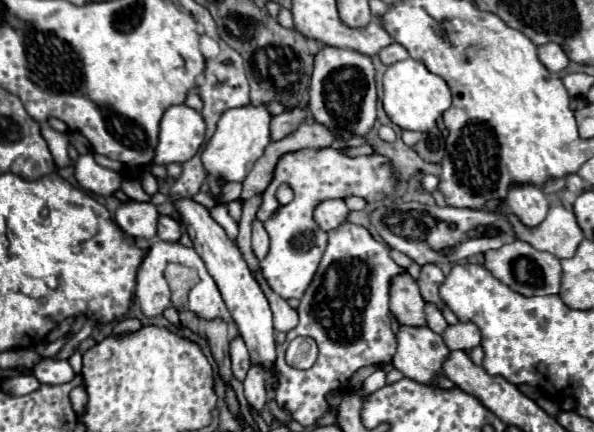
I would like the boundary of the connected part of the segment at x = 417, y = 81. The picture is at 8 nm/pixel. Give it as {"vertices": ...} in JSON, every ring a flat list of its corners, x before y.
{"vertices":[[406,58,386,68,384,72,384,110,394,124,402,130,418,130,428,132,436,126,438,118,450,108,452,96,450,88,438,74,432,74,420,60]]}

